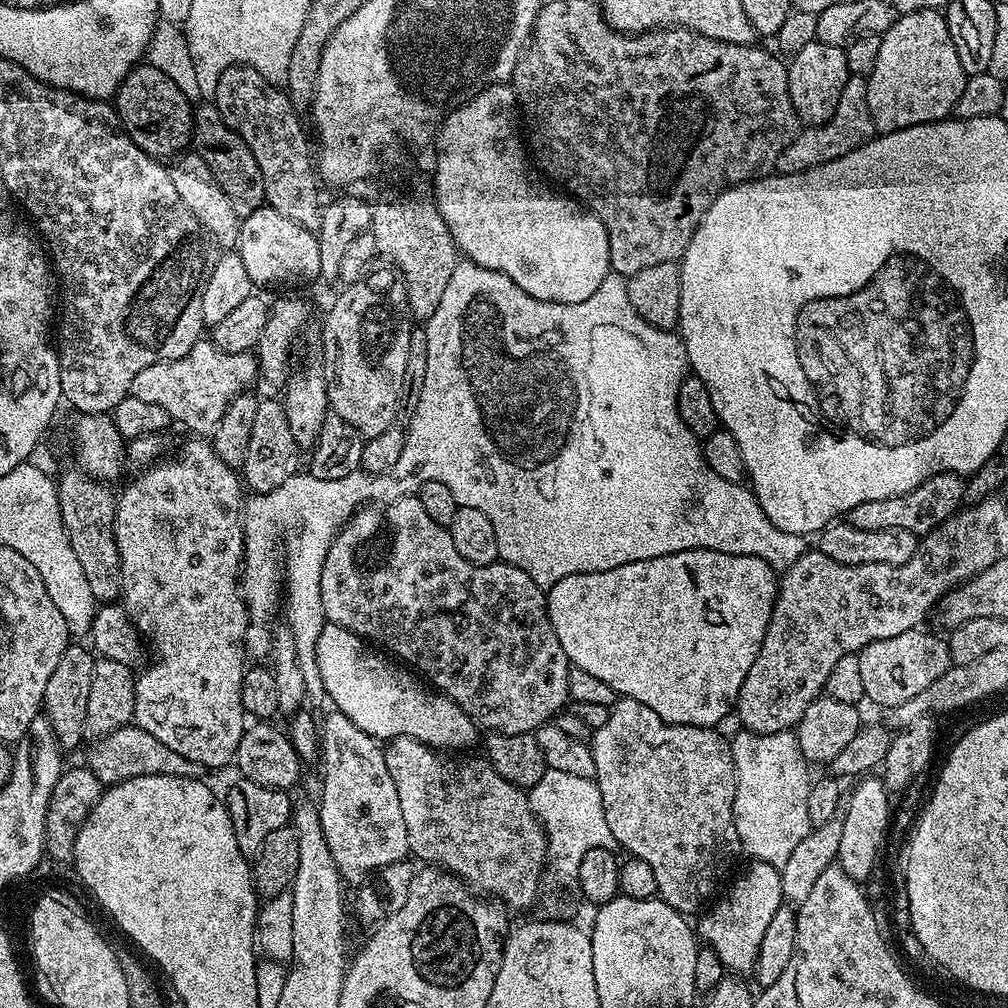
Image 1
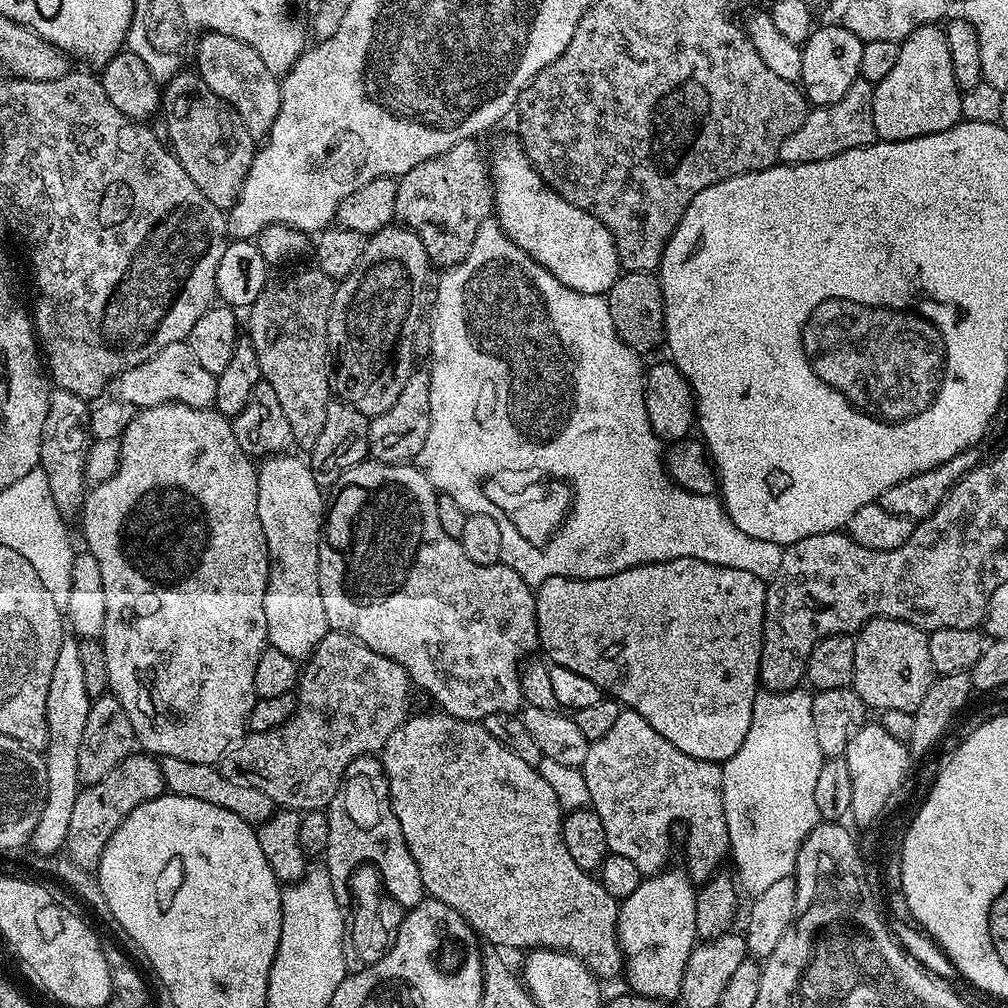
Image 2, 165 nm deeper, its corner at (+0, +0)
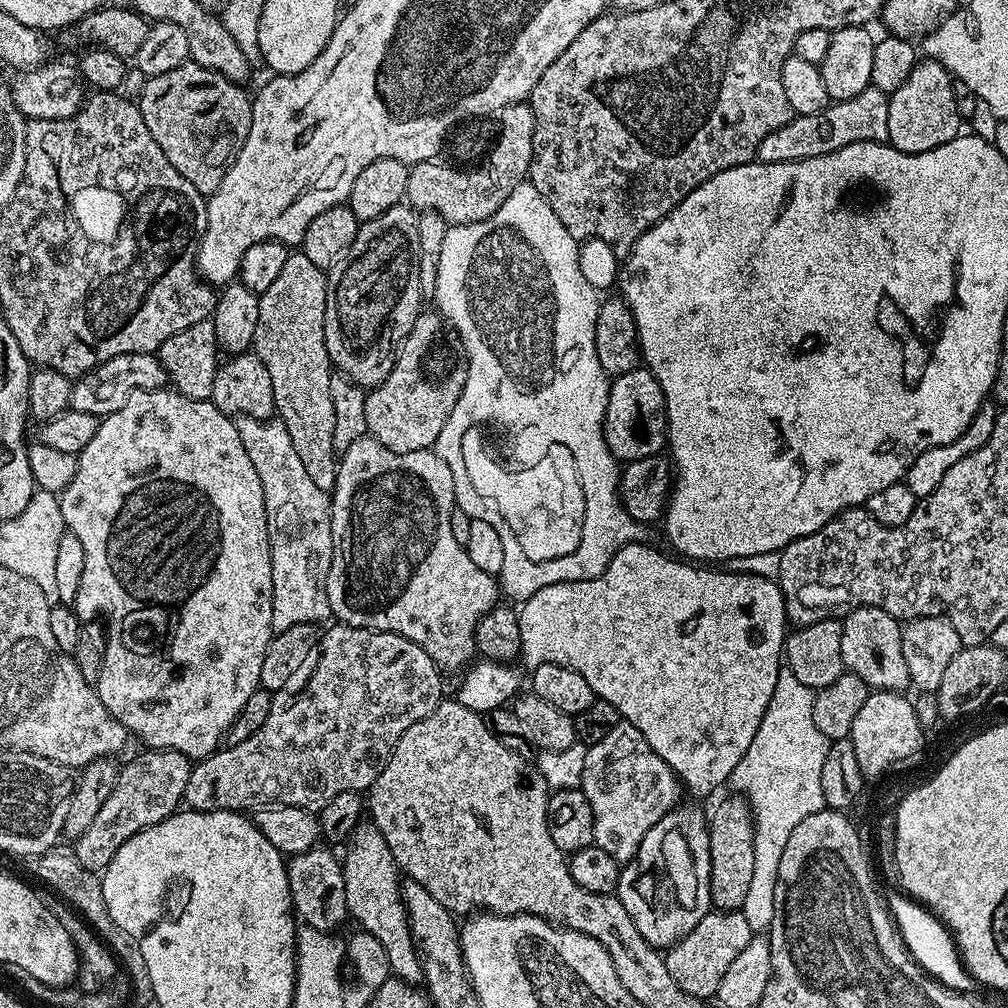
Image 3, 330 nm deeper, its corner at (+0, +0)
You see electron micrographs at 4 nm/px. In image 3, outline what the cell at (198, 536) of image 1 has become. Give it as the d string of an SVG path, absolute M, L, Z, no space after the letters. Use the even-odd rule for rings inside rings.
M156 388L153 392L131 392L118 410L114 410L101 419L98 434L94 434L94 438L90 438L90 442L79 452L78 457L79 464L76 477L59 493L59 498L67 531L74 533L78 542L82 542L82 550L86 550L86 570L82 570L82 586L78 586L78 598L74 605L75 611L85 614L84 612L90 611L91 608L97 608L102 615L108 616L104 664L101 666L100 677L94 685L95 690L100 696L102 706L106 706L106 710L111 716L131 735L133 732L138 739L145 740L148 743L145 745L149 749L180 752L187 756L189 761L199 762L205 756L211 756L221 747L222 741L227 737L229 726L234 722L234 718L238 718L242 706L246 706L246 698L250 698L250 694L254 694L260 688L262 658L266 658L266 646L272 641L274 635L272 631L272 547L268 537L268 515L266 514L266 502L262 494L262 482L258 478L258 470L254 470L254 462L250 462L250 454L246 454L246 446L242 446L242 438L238 434L236 420L233 417L226 415L222 410L218 410L218 406L214 406L211 400L186 398L178 391L165 390L164 388Z

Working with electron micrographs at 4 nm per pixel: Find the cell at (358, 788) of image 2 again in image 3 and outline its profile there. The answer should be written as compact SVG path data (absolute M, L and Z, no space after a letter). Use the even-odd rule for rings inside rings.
M360 822L352 829L344 850L342 863L349 917L353 921L356 919L363 931L374 934L374 938L382 942L393 977L405 982L419 981L424 974L424 965L416 950L416 943L412 941L412 931L408 925L408 912L404 908L402 895L402 873L394 854L390 854L390 846L386 846L386 838L382 838L375 824Z

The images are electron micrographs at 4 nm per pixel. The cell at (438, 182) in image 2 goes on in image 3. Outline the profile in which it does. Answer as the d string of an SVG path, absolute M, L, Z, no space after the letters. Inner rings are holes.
M531 103L508 104L498 113L498 119L504 124L504 140L500 140L500 148L492 152L492 160L488 160L488 168L484 168L484 172L459 176L456 172L443 172L440 168L411 165L407 203L421 213L436 212L449 225L473 224L490 218L490 214L494 214L494 210L510 198L512 191L525 183L533 156L534 116Z

